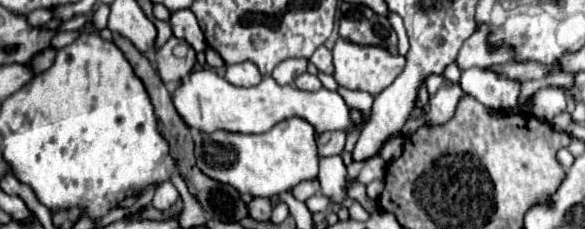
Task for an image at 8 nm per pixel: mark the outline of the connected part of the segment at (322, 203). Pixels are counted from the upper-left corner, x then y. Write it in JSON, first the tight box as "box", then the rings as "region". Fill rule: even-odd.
{"box":[307,191,333,213],"region":[[[321,191],[315,193],[315,197],[311,197],[311,199],[307,201],[307,207],[309,207],[311,213],[317,213],[317,211],[329,211],[331,205],[333,205],[333,199],[325,197]]]}

